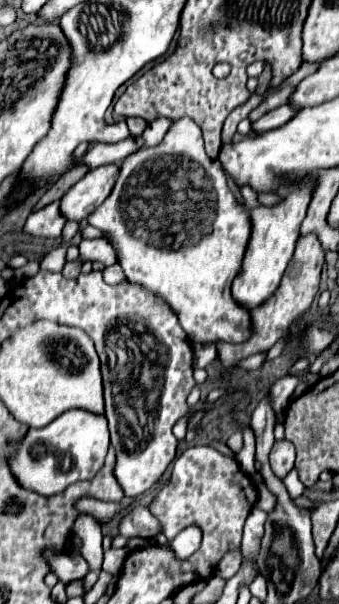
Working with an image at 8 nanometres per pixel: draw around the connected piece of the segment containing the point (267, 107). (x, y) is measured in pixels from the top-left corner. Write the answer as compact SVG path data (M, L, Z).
M285 85L283 89L271 93L271 95L269 95L257 109L253 109L253 111L249 113L249 121L253 123L253 121L257 121L261 115L265 115L267 111L271 111L275 105L283 105L283 103L287 103L287 101L291 99L293 91L295 91L295 85Z

